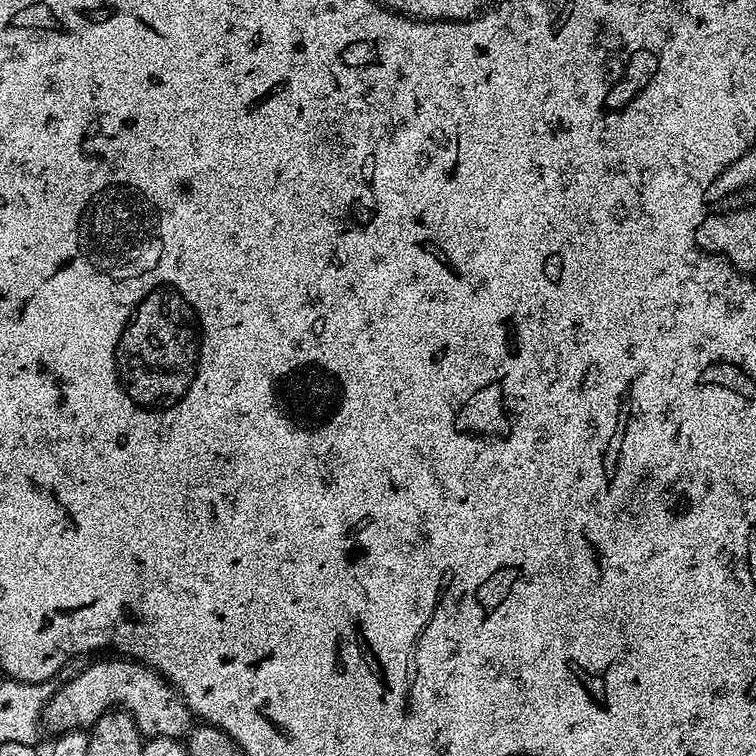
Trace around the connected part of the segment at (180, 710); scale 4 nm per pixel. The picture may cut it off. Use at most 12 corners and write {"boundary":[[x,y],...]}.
{"boundary":[[102,660],[44,705],[53,734],[129,712],[141,737],[180,738],[192,711],[138,660]]}

